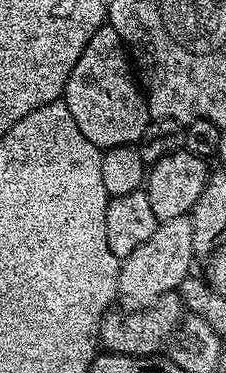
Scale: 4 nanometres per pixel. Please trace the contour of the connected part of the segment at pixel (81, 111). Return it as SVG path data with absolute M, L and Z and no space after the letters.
M104 24L86 43L68 77L62 101L67 105L70 115L74 115L78 131L82 131L82 135L86 135L86 139L90 139L90 143L94 143L101 151L123 145L135 146L145 140L144 132L150 124L148 103L134 76L129 50L118 31L114 31L110 24Z

